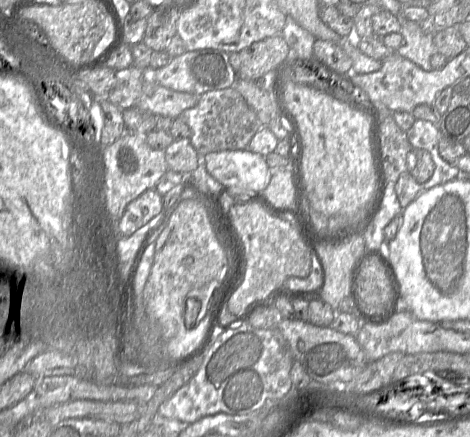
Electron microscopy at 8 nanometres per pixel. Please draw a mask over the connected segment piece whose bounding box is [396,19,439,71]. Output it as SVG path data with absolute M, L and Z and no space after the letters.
M403 19L401 24L403 44L396 52L409 59L425 71L435 70L430 63L431 56L438 51L433 35L425 34L419 23Z

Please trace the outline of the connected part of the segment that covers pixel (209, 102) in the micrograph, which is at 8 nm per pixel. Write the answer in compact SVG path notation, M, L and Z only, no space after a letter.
M234 86L205 92L199 96L194 107L186 109L178 117L189 126L191 130L190 142L200 156L223 150L245 150L248 148L253 136L263 127L256 112Z

